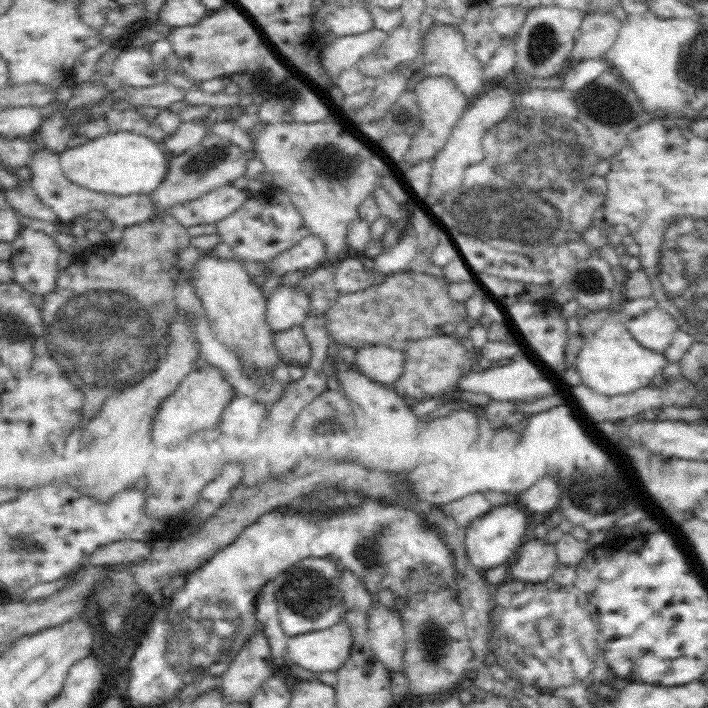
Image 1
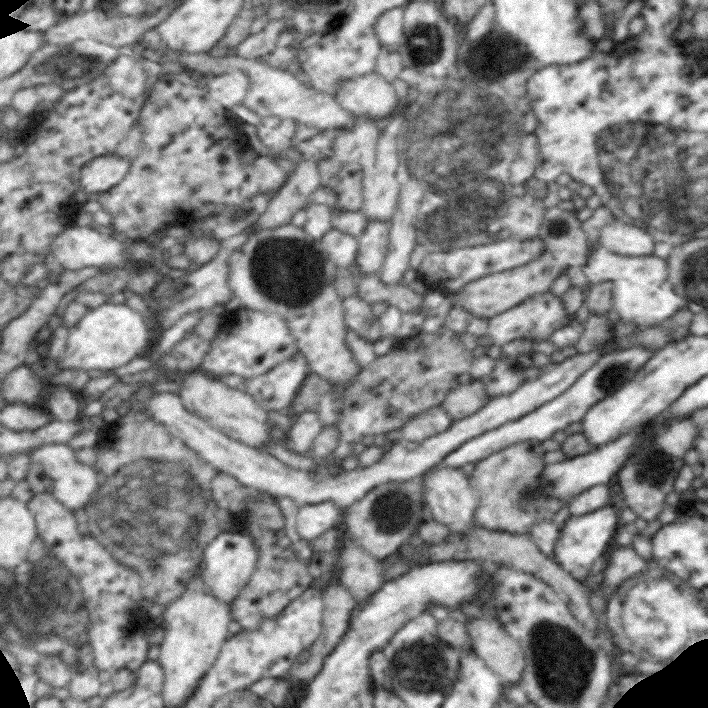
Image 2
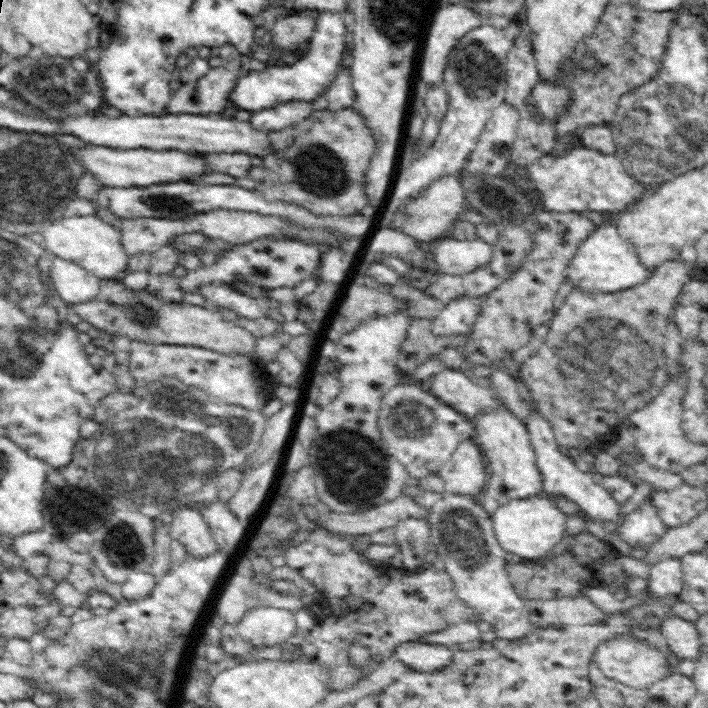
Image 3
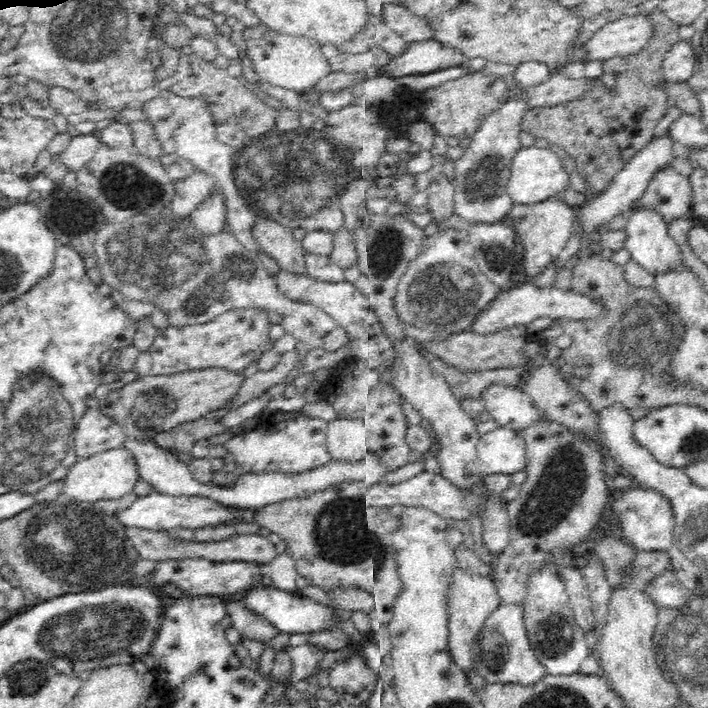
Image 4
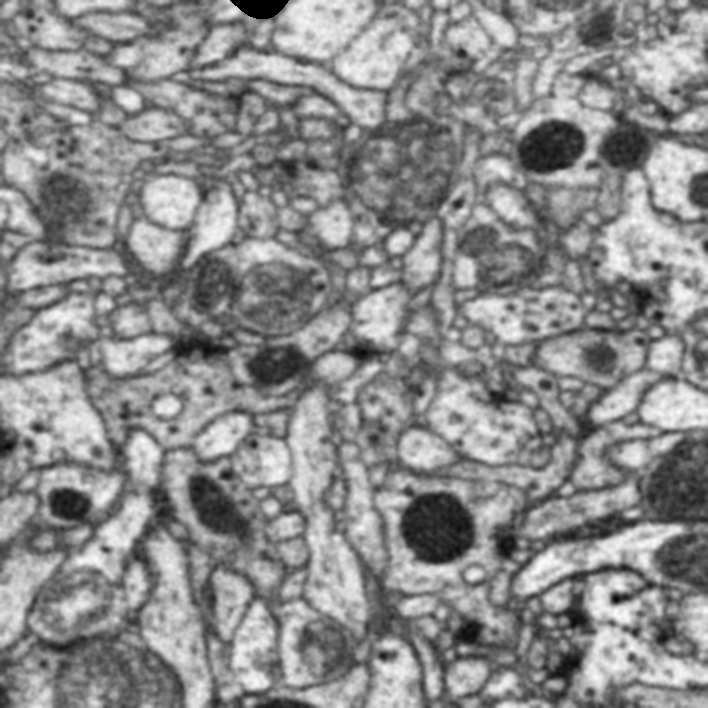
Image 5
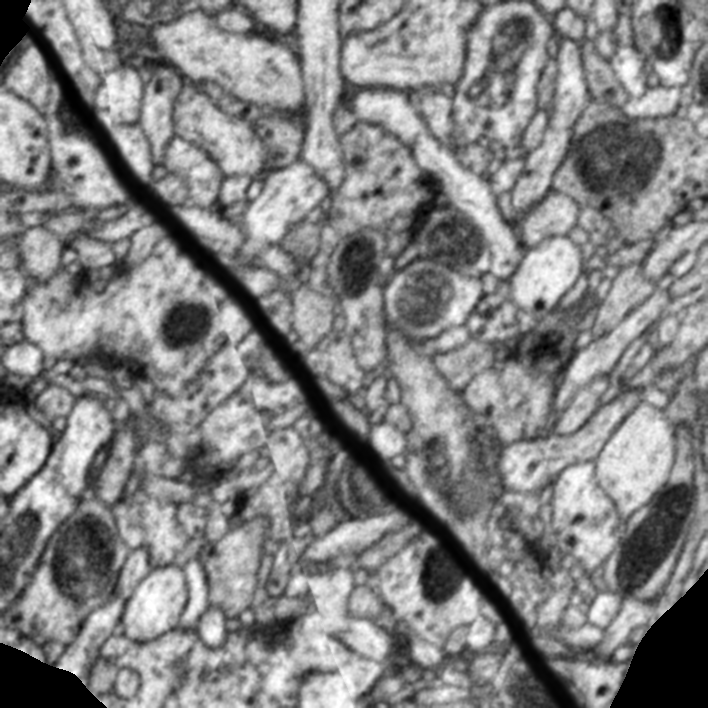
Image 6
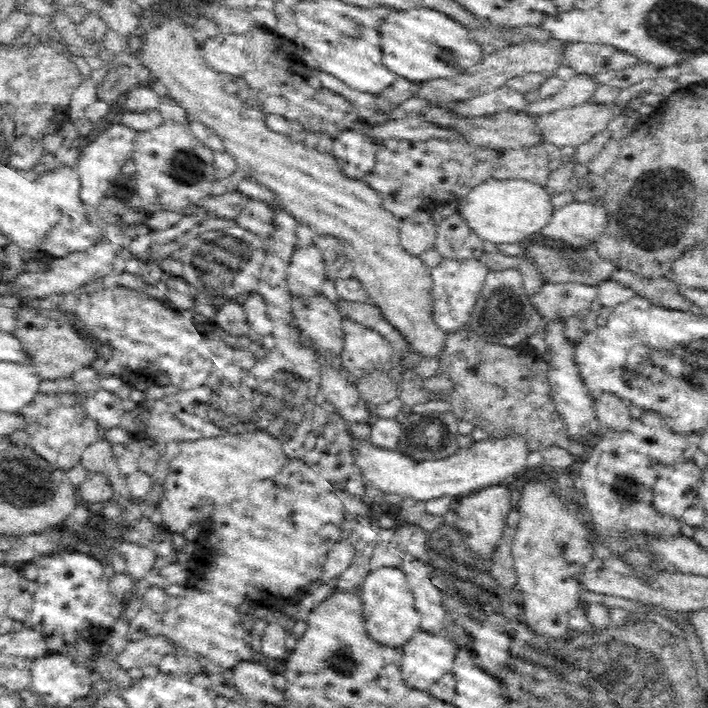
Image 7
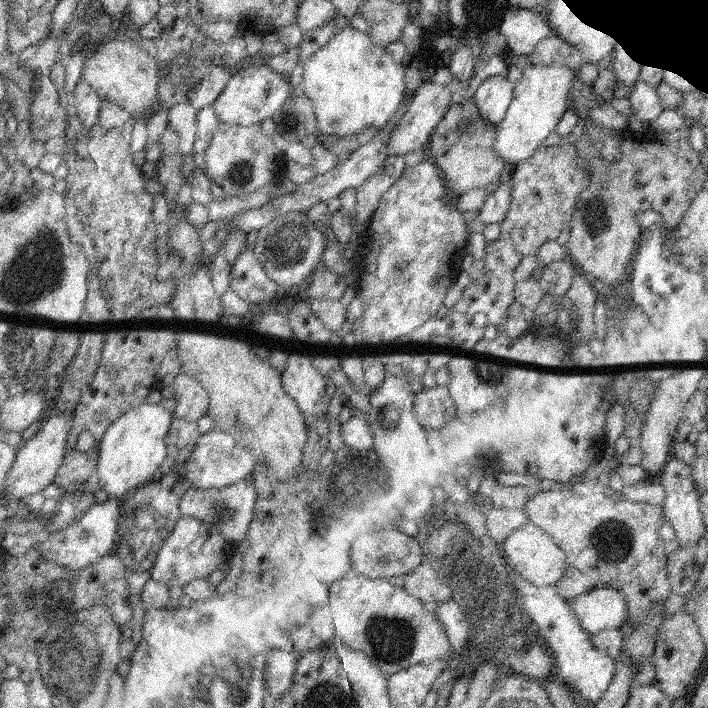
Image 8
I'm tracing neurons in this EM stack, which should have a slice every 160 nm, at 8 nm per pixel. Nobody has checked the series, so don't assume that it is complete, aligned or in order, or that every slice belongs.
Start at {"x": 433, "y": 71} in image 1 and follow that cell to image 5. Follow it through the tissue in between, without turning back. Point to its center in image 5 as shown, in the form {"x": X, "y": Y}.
{"x": 489, "y": 172}

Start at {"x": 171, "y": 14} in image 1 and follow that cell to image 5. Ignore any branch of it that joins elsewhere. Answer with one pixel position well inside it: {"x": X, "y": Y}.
{"x": 367, "y": 109}

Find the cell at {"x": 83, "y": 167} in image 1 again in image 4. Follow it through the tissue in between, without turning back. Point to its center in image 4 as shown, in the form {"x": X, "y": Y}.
{"x": 533, "y": 174}

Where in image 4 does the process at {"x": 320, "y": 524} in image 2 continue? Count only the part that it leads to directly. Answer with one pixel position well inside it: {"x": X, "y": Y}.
{"x": 501, "y": 451}

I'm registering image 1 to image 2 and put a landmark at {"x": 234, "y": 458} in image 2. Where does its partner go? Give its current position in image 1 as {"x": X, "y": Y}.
{"x": 204, "y": 321}

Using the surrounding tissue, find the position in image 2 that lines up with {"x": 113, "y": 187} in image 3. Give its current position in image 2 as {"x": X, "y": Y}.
{"x": 669, "y": 345}

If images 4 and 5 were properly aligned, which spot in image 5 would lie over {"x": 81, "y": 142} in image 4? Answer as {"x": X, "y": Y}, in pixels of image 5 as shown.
{"x": 595, "y": 83}

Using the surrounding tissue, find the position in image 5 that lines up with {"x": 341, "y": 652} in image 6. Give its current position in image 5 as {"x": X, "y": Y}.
{"x": 654, "y": 193}

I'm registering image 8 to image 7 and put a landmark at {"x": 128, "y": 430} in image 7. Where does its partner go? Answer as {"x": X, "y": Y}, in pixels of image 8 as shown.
{"x": 499, "y": 281}

